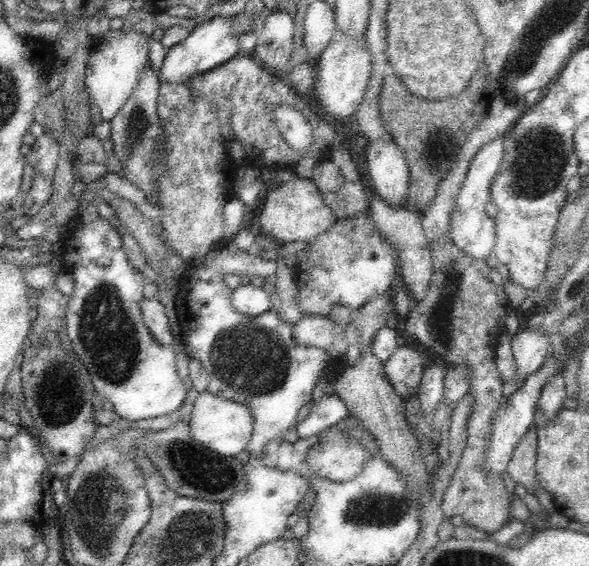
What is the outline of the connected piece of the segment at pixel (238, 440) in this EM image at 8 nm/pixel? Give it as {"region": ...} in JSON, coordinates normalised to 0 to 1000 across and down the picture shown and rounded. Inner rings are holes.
{"region":[[[346,689],[331,705],[319,751],[328,774],[345,788],[382,806],[416,806],[418,788],[430,763],[428,739],[426,724],[414,714],[360,698],[353,689]]]}

